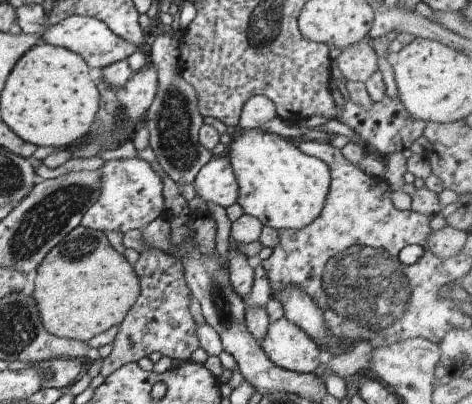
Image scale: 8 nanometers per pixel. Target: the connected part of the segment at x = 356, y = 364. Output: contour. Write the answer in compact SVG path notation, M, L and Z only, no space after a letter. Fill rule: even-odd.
M360 341L350 351L325 357L319 367L315 369L314 374L325 383L325 375L327 371L331 371L333 375L339 375L343 380L355 373L361 372L362 369L369 367L371 355L373 353L372 345L369 341Z

